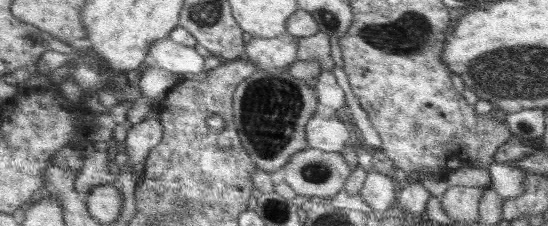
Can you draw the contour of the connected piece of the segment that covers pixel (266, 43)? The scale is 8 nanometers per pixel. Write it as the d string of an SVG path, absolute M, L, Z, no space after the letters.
M287 31L273 38L252 37L245 45L243 58L260 69L290 67L298 60L297 39Z

